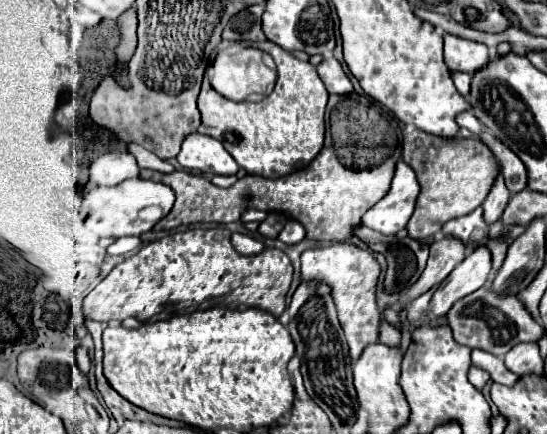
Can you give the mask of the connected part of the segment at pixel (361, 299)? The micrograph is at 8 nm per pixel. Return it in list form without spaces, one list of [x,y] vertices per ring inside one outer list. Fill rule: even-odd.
[[[347,241],[333,243],[329,247],[307,249],[301,253],[301,281],[321,281],[331,287],[331,297],[335,301],[339,323],[345,331],[345,339],[349,345],[351,357],[359,357],[365,345],[375,343],[379,339],[379,307],[375,301],[375,289],[381,267],[375,257]]]

